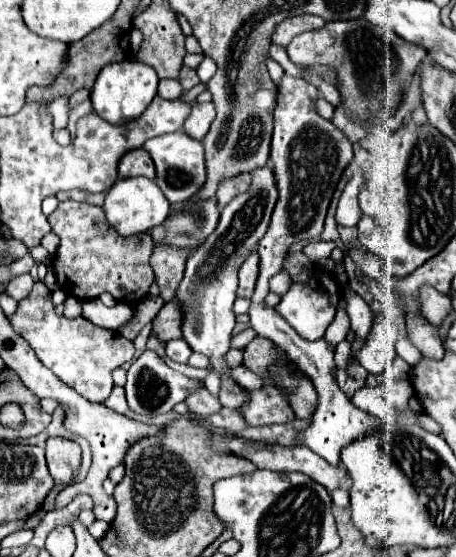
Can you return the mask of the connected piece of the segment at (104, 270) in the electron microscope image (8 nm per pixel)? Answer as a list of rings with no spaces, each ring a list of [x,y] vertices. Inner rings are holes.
[[[63,201],[49,215],[53,233],[61,239],[61,245],[53,257],[53,269],[57,273],[57,285],[67,295],[79,299],[97,299],[101,293],[111,293],[117,301],[133,303],[149,293],[153,271],[149,257],[153,253],[153,239],[149,233],[137,233],[121,237],[105,219],[101,207],[77,201]]]

